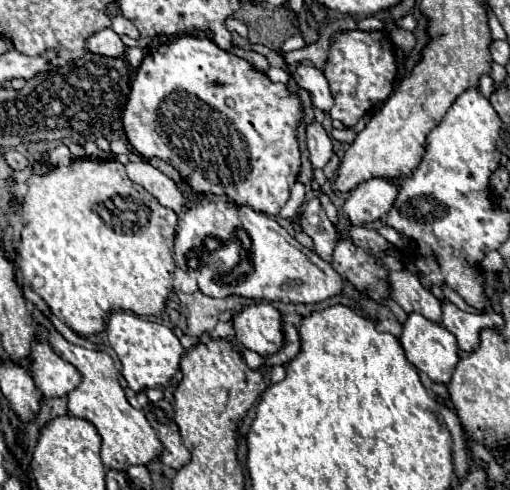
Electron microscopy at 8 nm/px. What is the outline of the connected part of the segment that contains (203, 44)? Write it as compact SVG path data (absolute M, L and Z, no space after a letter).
M180 36L172 44L164 44L158 50L146 54L146 58L142 60L142 64L140 64L140 68L136 72L136 78L132 82L132 90L130 90L130 96L128 96L124 114L122 114L122 124L124 124L124 130L126 130L128 142L134 146L134 150L142 158L146 158L146 160L160 158L160 160L172 164L180 172L180 176L190 184L190 188L194 192L214 194L214 196L228 196L236 204L246 204L246 206L250 206L250 208L254 208L258 212L276 216L278 210L290 198L288 192L290 192L290 188L296 182L298 172L300 172L300 150L298 150L298 140L296 140L296 126L298 126L300 118L302 118L300 100L298 100L296 94L288 92L286 84L274 84L274 82L270 82L266 78L266 74L254 70L246 60L220 50L210 38Z

